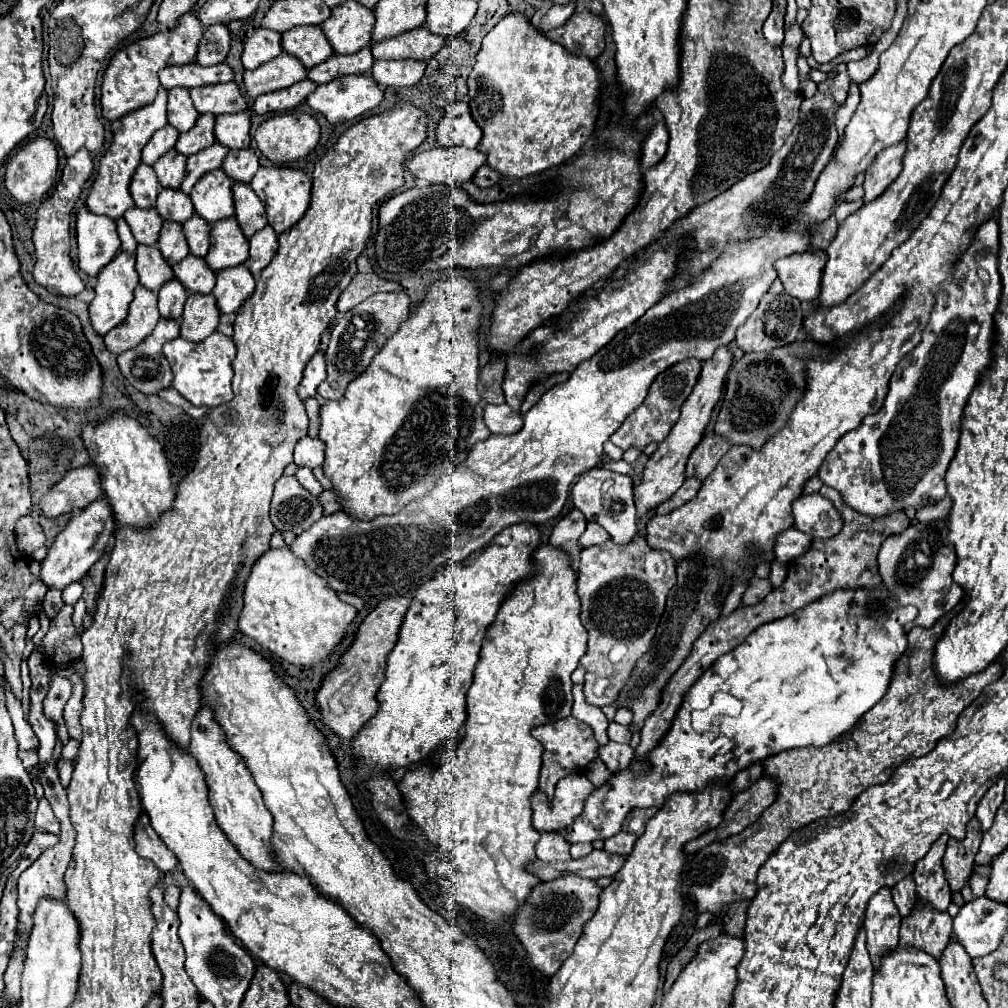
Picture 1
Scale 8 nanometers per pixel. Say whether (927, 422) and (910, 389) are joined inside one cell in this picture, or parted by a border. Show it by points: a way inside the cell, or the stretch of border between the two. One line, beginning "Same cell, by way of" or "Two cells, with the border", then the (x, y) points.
Same cell, by way of (923, 404)

